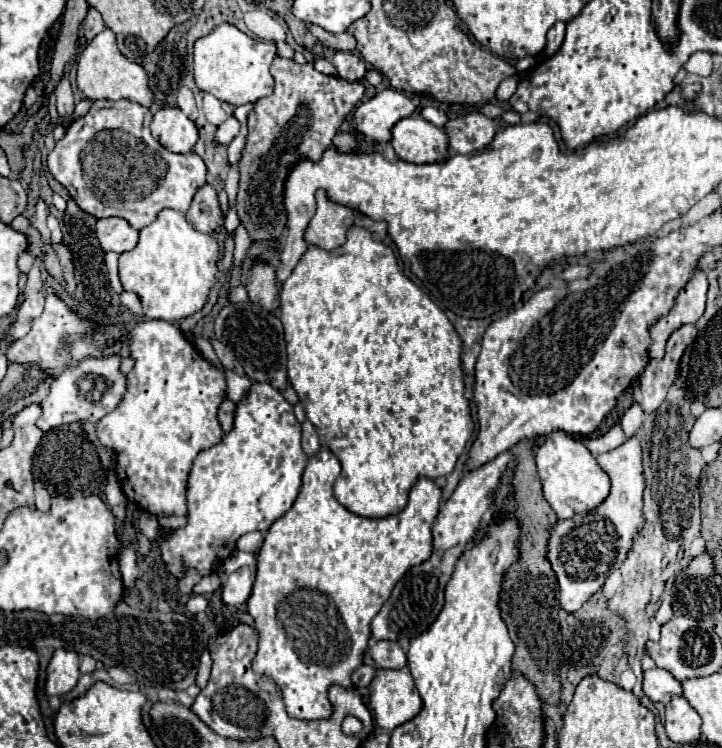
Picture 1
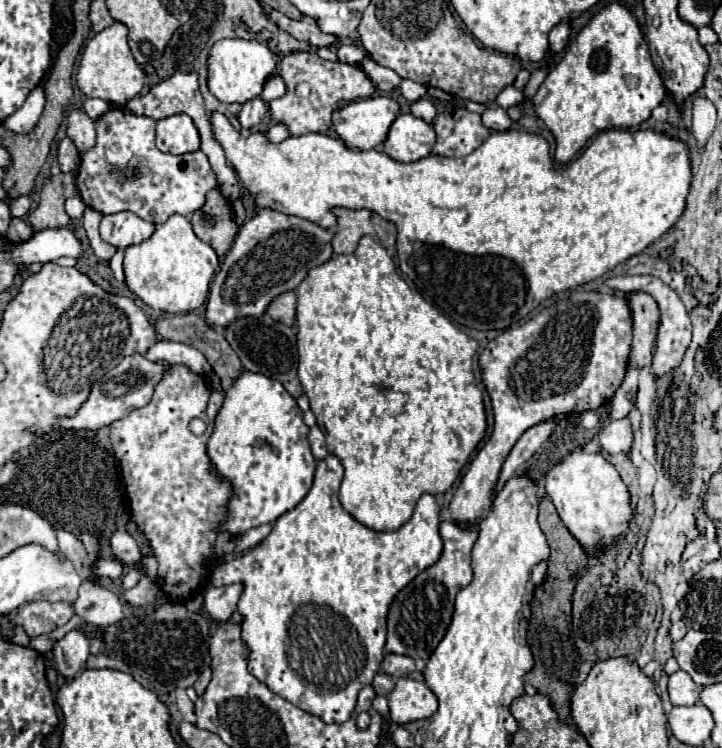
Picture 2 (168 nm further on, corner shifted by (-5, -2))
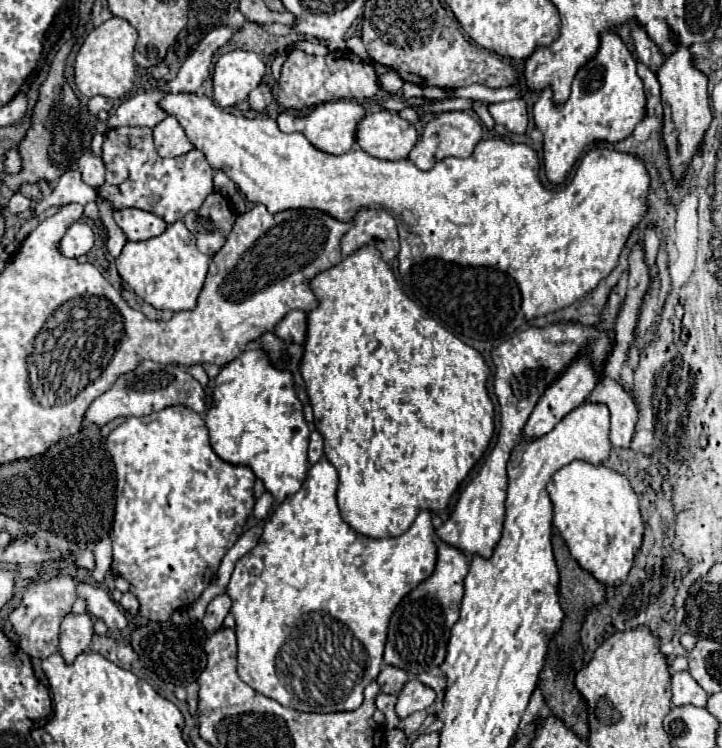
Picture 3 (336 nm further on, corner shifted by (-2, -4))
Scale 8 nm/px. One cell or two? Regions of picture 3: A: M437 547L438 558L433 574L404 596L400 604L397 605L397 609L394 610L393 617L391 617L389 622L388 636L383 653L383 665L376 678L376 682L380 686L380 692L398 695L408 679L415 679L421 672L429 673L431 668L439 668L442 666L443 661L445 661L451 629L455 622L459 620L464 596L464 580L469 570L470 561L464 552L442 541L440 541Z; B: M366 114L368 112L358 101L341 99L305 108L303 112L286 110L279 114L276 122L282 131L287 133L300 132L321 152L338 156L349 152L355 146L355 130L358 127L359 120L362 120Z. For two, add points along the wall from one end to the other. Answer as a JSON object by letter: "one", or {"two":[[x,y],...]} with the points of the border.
{"A":{"two":[[383,664],[389,663],[400,667],[408,678]]},"B":"one"}

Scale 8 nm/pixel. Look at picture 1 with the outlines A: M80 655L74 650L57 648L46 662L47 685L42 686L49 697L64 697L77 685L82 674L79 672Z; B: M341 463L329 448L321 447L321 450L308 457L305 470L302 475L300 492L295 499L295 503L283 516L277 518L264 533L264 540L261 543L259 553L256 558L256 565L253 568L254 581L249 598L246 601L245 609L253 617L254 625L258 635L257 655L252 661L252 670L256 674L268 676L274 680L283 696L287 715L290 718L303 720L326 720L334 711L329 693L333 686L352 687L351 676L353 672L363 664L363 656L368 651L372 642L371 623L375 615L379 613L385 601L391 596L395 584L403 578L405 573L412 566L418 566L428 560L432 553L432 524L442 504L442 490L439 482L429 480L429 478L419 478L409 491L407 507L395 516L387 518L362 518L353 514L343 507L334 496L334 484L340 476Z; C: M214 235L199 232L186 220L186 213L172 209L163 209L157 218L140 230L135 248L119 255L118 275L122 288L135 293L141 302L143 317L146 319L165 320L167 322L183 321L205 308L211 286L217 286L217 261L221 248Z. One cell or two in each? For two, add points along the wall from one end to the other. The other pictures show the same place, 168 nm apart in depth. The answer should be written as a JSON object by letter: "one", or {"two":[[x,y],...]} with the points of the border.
{"A":"one","B":"one","C":"one"}

